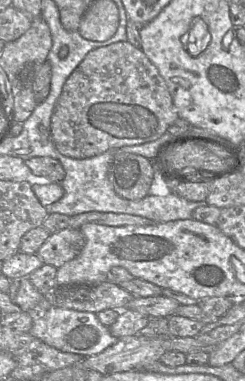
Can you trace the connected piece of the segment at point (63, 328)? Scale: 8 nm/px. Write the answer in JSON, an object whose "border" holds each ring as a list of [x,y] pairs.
{"border":[[[52,306],[44,315],[28,312],[33,317],[31,334],[47,345],[62,352],[74,353],[82,356],[93,356],[103,352],[118,341],[109,328],[103,325],[92,312],[78,311]]]}

